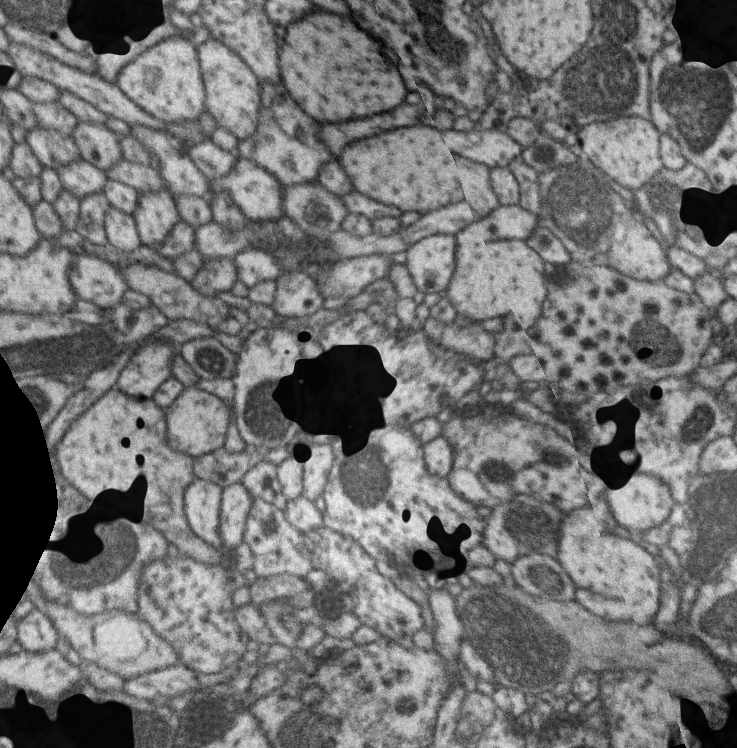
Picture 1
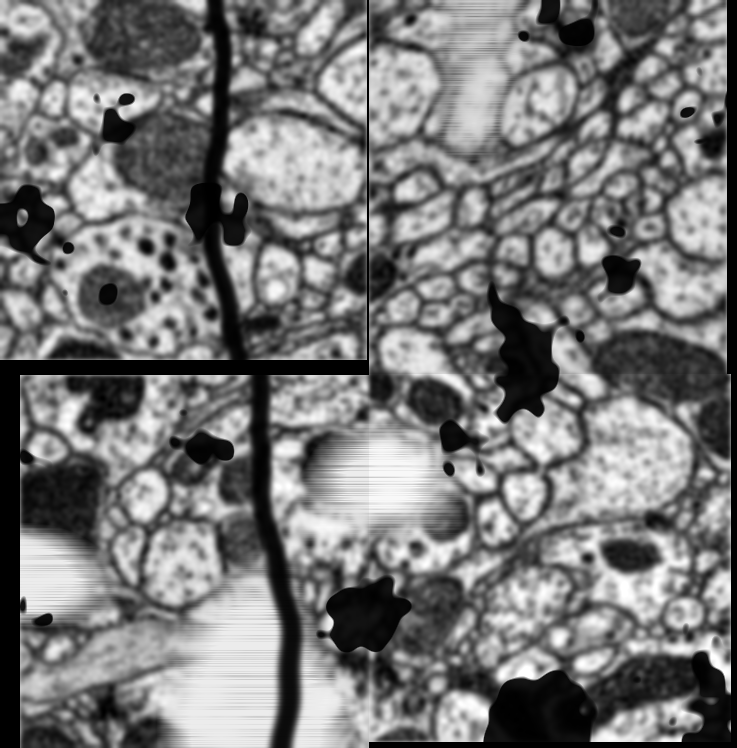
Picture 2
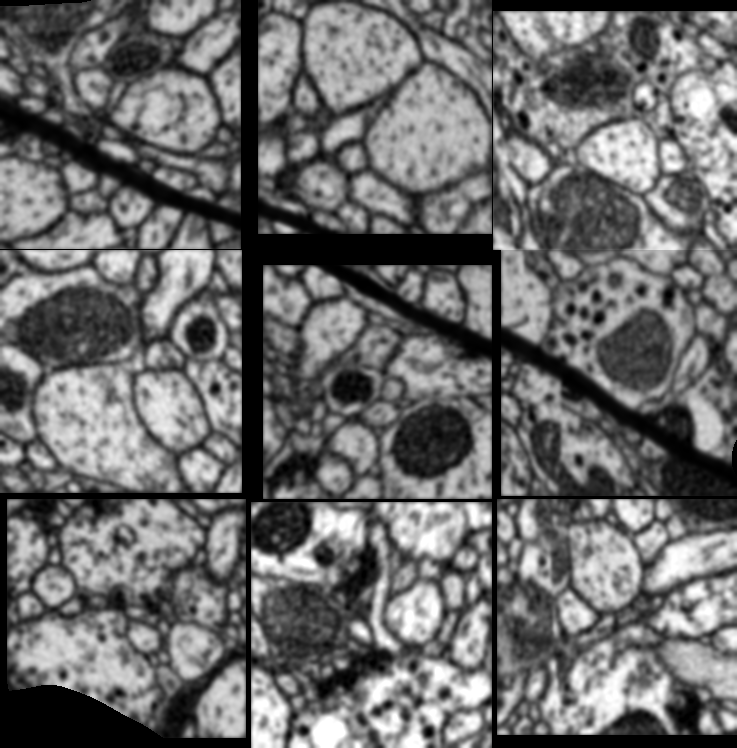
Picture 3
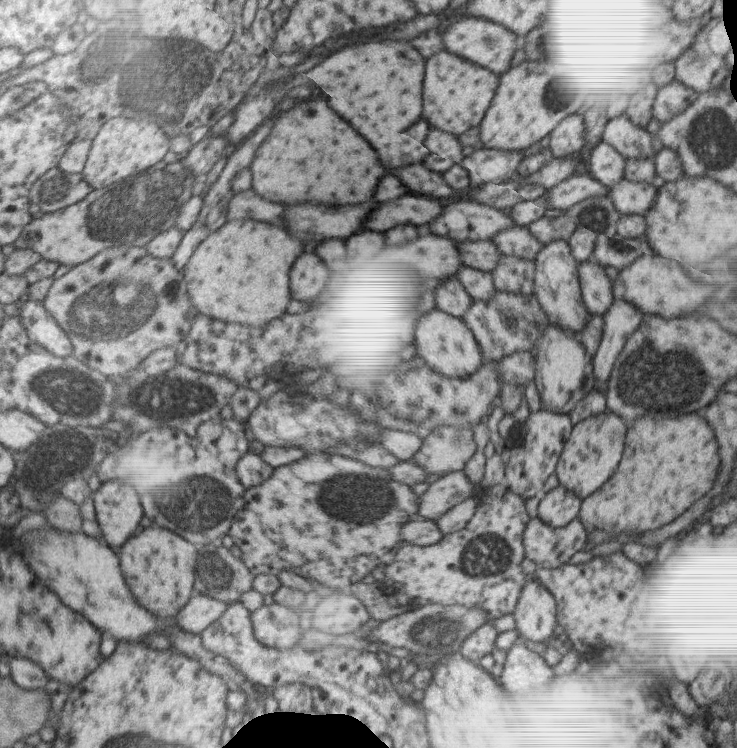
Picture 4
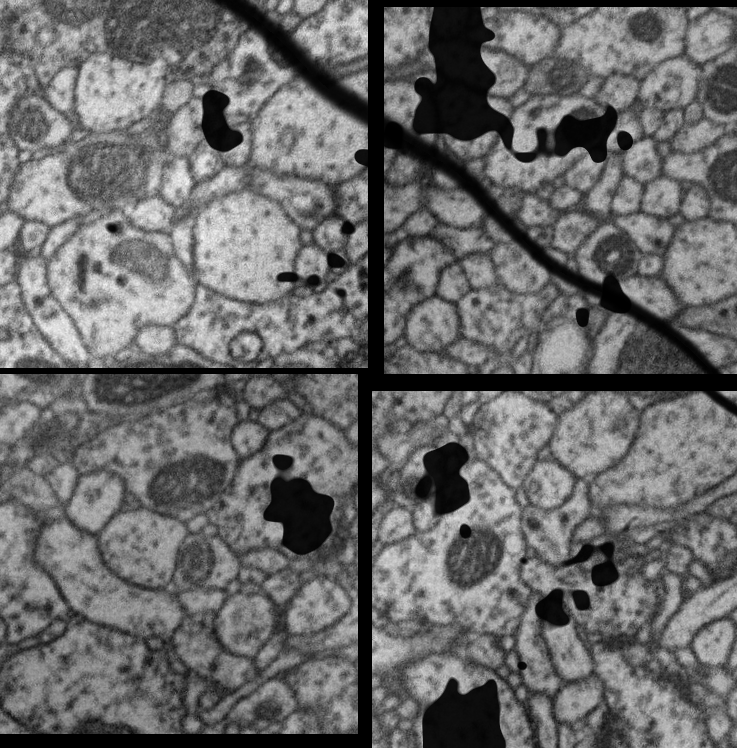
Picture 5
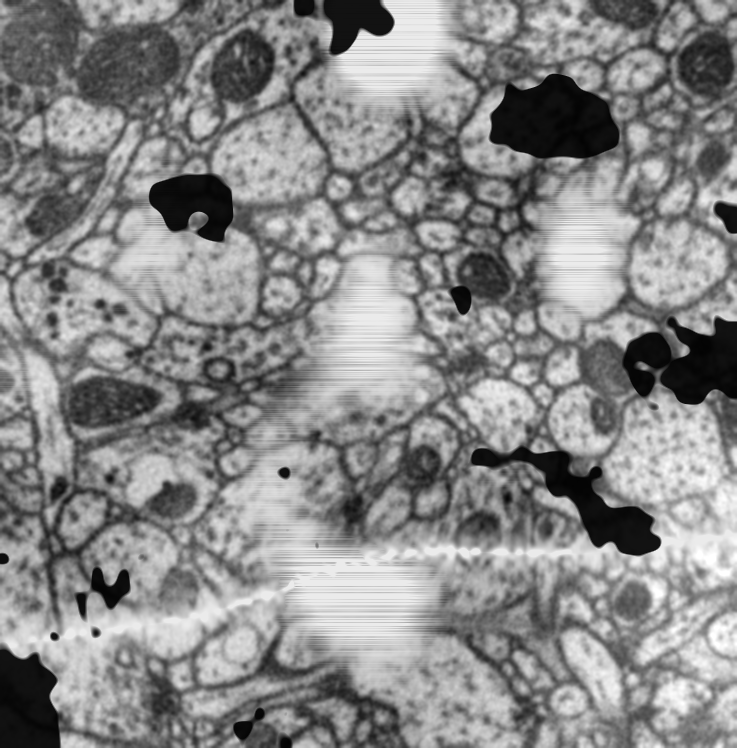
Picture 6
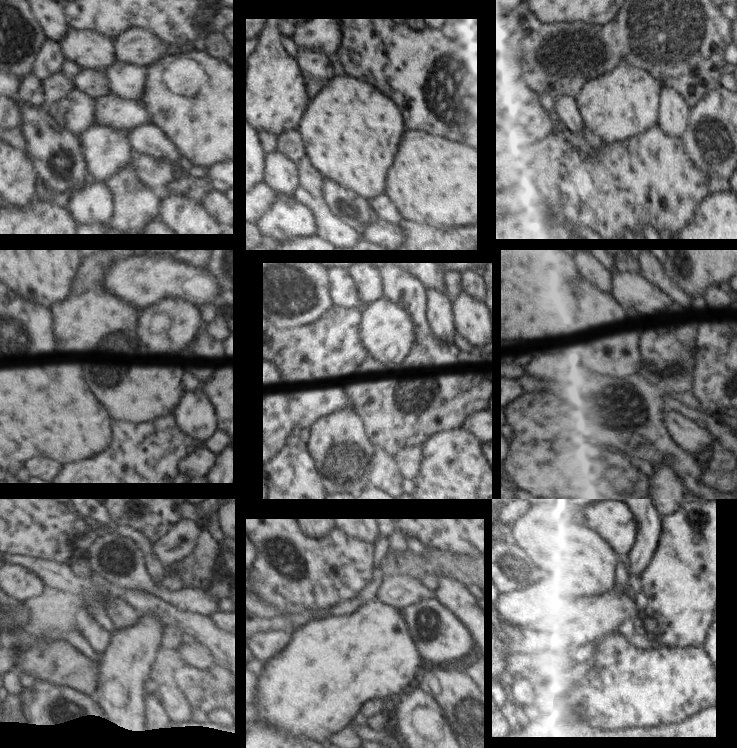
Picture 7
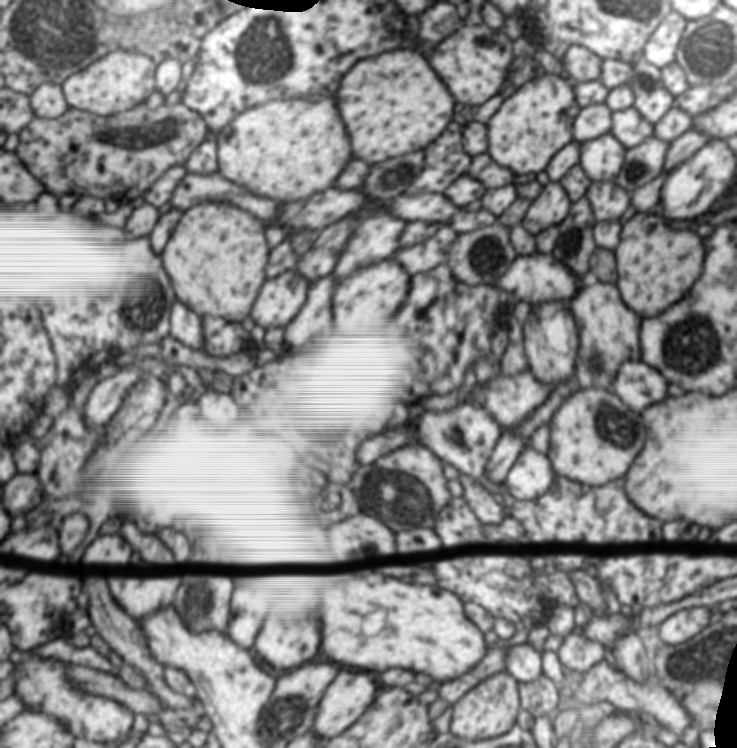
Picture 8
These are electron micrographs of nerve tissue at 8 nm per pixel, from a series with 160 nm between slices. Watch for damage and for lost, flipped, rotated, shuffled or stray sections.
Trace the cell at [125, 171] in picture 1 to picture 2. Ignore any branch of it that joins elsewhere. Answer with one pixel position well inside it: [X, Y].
[527, 218]

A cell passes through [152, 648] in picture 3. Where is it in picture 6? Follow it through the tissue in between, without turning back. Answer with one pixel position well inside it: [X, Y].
[568, 701]

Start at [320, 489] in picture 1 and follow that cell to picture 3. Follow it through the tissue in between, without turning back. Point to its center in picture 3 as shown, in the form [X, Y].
[354, 442]

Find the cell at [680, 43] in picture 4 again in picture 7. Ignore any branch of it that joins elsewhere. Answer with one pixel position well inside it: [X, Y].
[95, 51]

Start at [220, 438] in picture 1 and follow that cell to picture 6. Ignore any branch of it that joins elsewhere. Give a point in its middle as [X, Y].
[584, 422]

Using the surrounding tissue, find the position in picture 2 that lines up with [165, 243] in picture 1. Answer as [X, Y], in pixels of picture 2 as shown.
[546, 256]

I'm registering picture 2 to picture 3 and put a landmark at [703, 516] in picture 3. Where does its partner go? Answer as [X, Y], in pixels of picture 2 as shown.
[71, 520]

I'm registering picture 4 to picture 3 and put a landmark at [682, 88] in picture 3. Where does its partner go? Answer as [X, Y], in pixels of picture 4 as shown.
[76, 100]

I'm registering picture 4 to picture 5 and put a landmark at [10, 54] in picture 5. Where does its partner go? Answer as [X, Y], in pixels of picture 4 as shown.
[28, 124]

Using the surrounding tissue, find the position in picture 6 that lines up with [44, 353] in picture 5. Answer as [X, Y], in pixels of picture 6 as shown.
[14, 369]

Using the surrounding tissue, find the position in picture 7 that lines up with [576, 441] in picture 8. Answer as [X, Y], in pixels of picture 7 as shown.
[150, 375]

